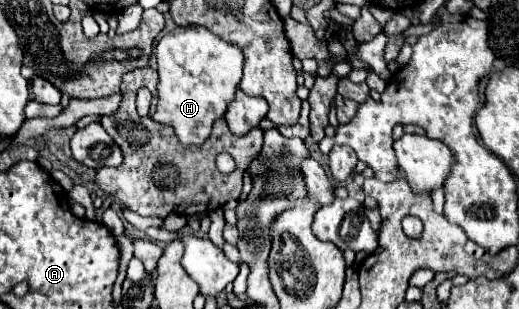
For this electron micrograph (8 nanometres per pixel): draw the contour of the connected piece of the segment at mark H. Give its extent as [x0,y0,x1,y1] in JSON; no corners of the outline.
[154,26,244,144]

